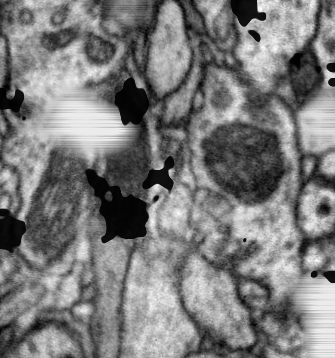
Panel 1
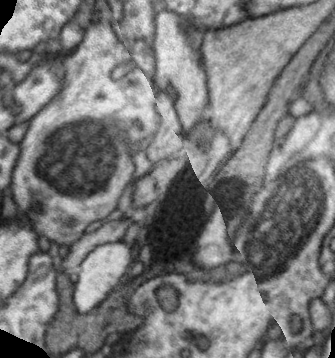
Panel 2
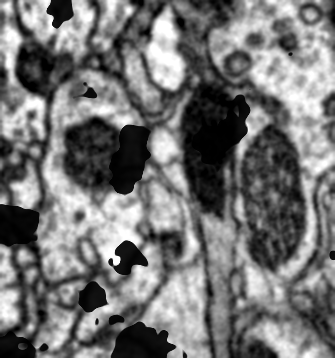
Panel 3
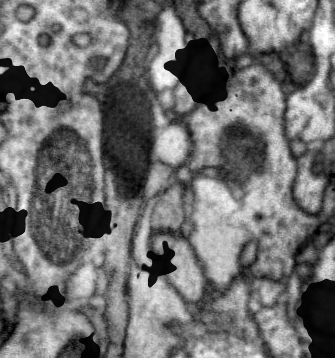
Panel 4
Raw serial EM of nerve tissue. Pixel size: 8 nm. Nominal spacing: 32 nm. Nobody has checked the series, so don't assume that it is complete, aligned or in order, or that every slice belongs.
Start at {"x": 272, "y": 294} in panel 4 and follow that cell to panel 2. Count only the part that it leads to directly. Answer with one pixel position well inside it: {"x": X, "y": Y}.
{"x": 143, "y": 54}

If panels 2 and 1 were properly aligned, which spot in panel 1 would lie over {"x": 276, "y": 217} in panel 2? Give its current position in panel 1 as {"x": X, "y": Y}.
{"x": 68, "y": 200}

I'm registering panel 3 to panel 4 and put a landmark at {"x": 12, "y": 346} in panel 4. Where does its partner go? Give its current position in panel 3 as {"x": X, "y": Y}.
{"x": 322, "y": 346}

